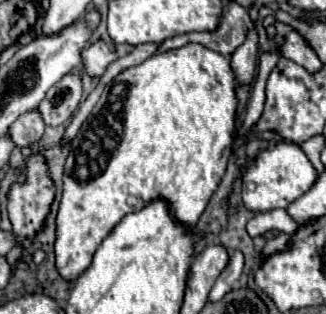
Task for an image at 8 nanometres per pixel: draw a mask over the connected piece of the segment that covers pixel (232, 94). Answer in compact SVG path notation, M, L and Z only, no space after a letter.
M186 44L178 50L170 50L164 54L156 54L150 56L146 62L124 70L122 74L118 74L110 86L104 88L100 100L96 102L96 106L92 108L88 120L82 124L80 132L76 134L76 138L70 144L70 152L64 164L64 176L62 176L62 200L60 200L60 208L58 208L58 216L56 216L56 244L54 244L54 256L56 260L56 270L58 274L66 280L66 282L74 282L82 276L82 272L92 264L92 256L98 250L98 246L102 244L102 240L112 232L112 228L130 212L142 210L146 204L150 204L152 200L162 200L168 204L170 214L174 216L174 220L178 224L184 226L194 226L202 212L208 206L210 196L216 192L224 172L226 172L226 164L232 156L232 134L234 134L234 112L236 112L236 82L234 82L234 72L230 70L230 62L218 54L212 52L208 48L204 48L202 44Z

